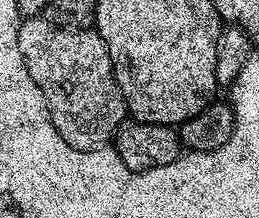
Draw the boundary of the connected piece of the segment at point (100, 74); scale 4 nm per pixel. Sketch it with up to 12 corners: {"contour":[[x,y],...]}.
{"contour":[[42,18],[19,49],[69,146],[106,145],[127,116],[98,32]]}

